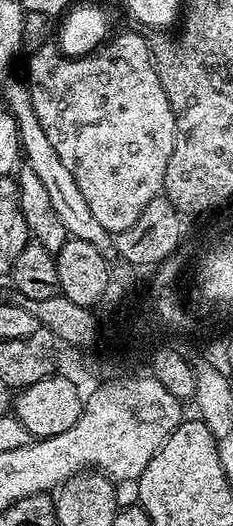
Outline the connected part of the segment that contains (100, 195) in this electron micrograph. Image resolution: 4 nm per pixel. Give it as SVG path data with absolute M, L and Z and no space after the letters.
M122 32L114 38L90 55L76 58L63 55L54 46L40 46L29 53L30 65L24 76L31 94L32 110L48 142L56 150L60 162L72 172L93 217L111 234L128 230L128 226L140 218L144 206L163 191L162 183L174 145L172 106L154 69L149 39L138 32Z

